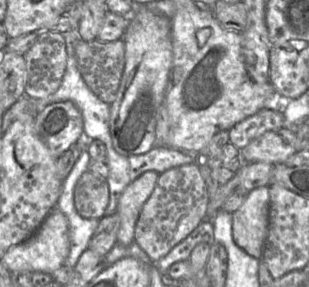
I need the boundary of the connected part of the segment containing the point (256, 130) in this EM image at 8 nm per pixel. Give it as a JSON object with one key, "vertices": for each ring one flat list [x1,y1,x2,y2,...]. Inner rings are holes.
{"vertices":[[271,108,261,109,229,130,229,142,241,150,264,133,282,127,285,127,283,113]]}

